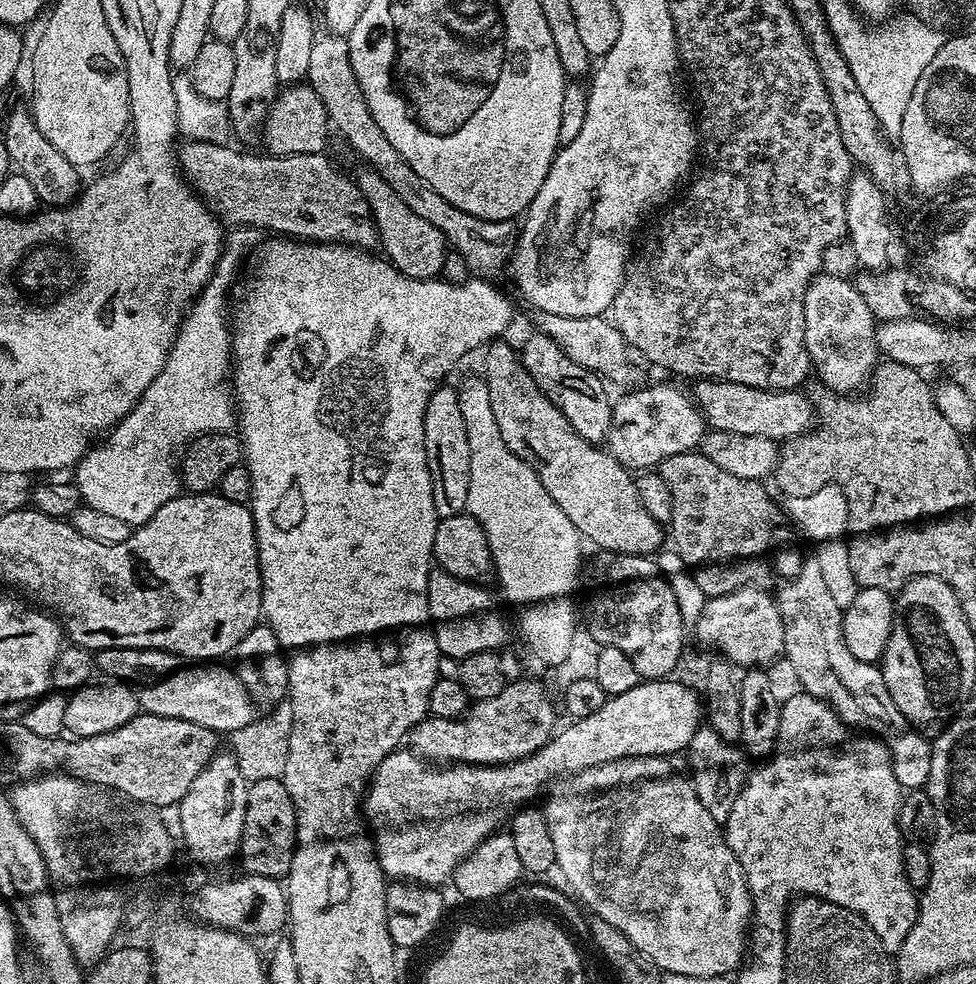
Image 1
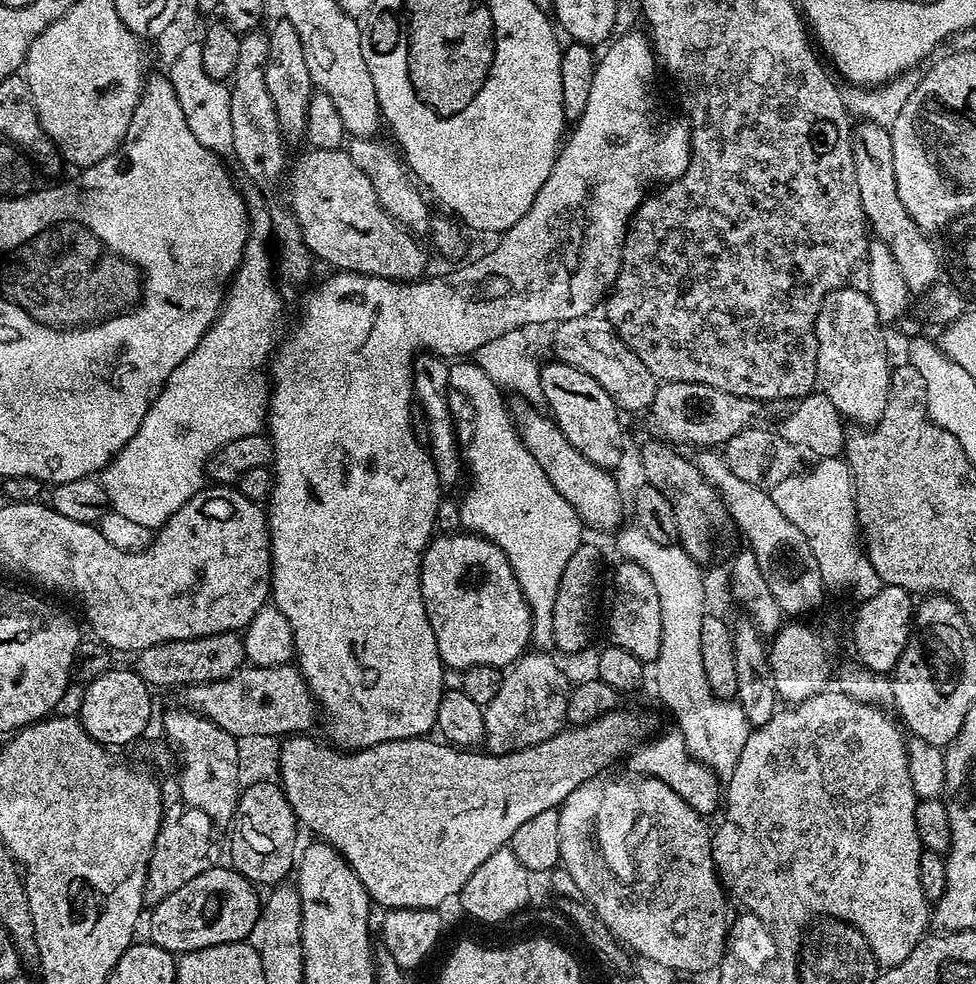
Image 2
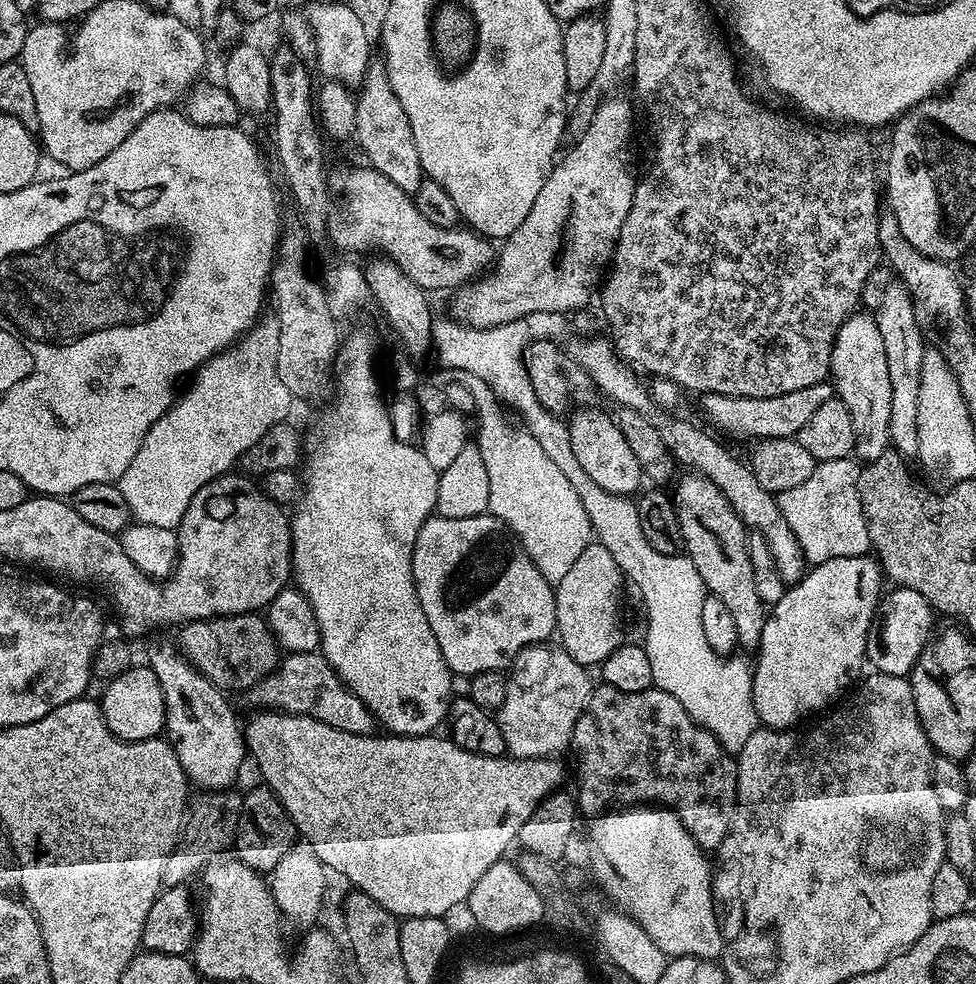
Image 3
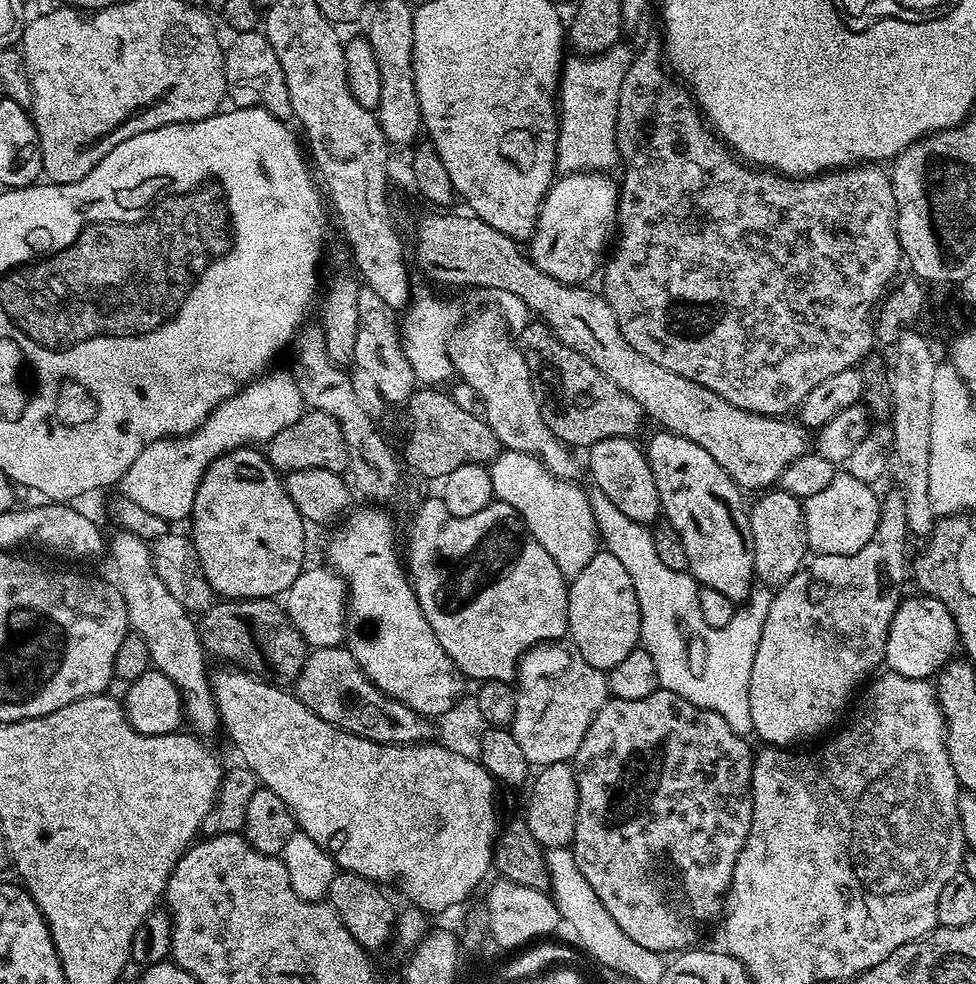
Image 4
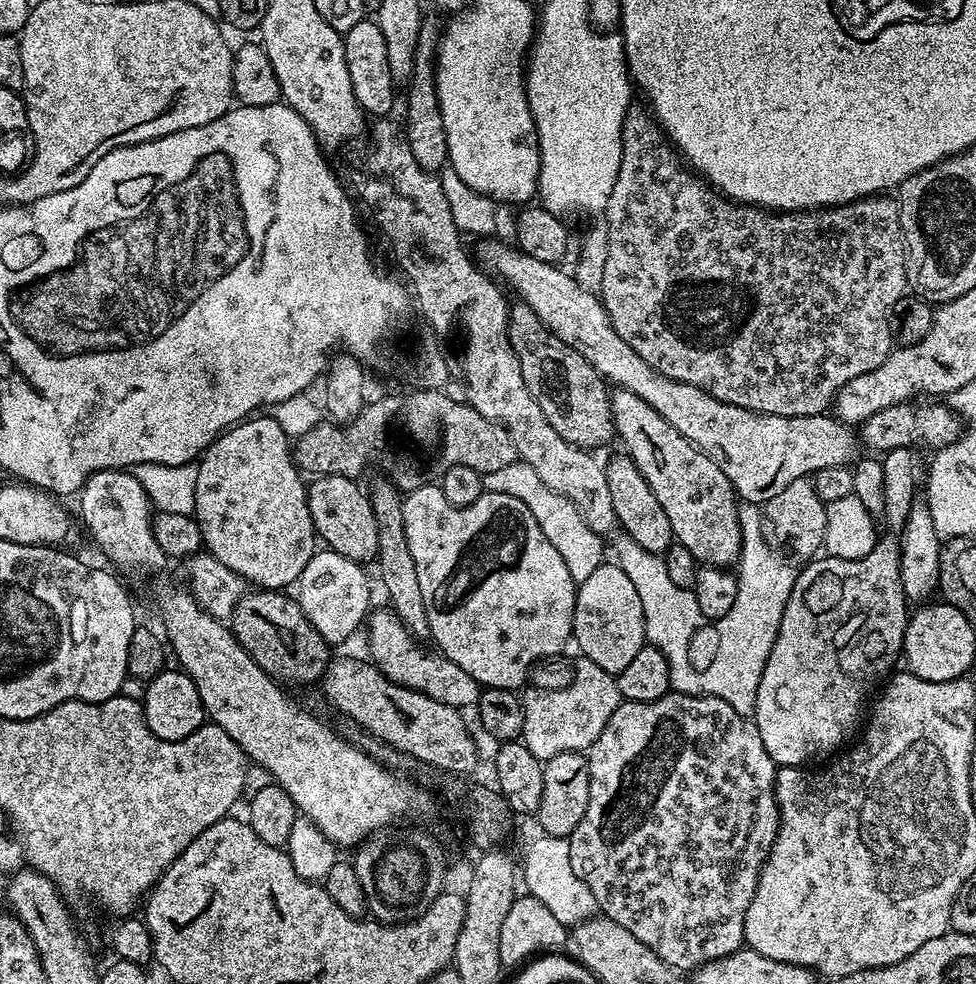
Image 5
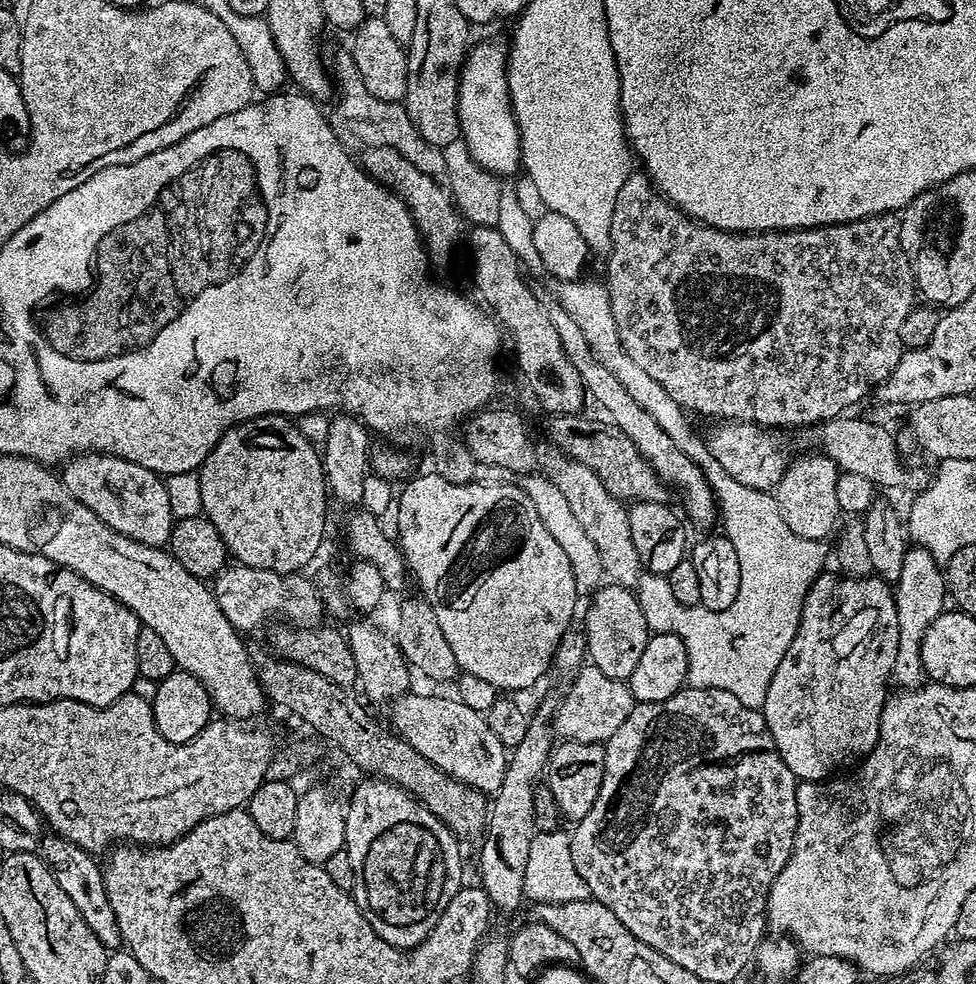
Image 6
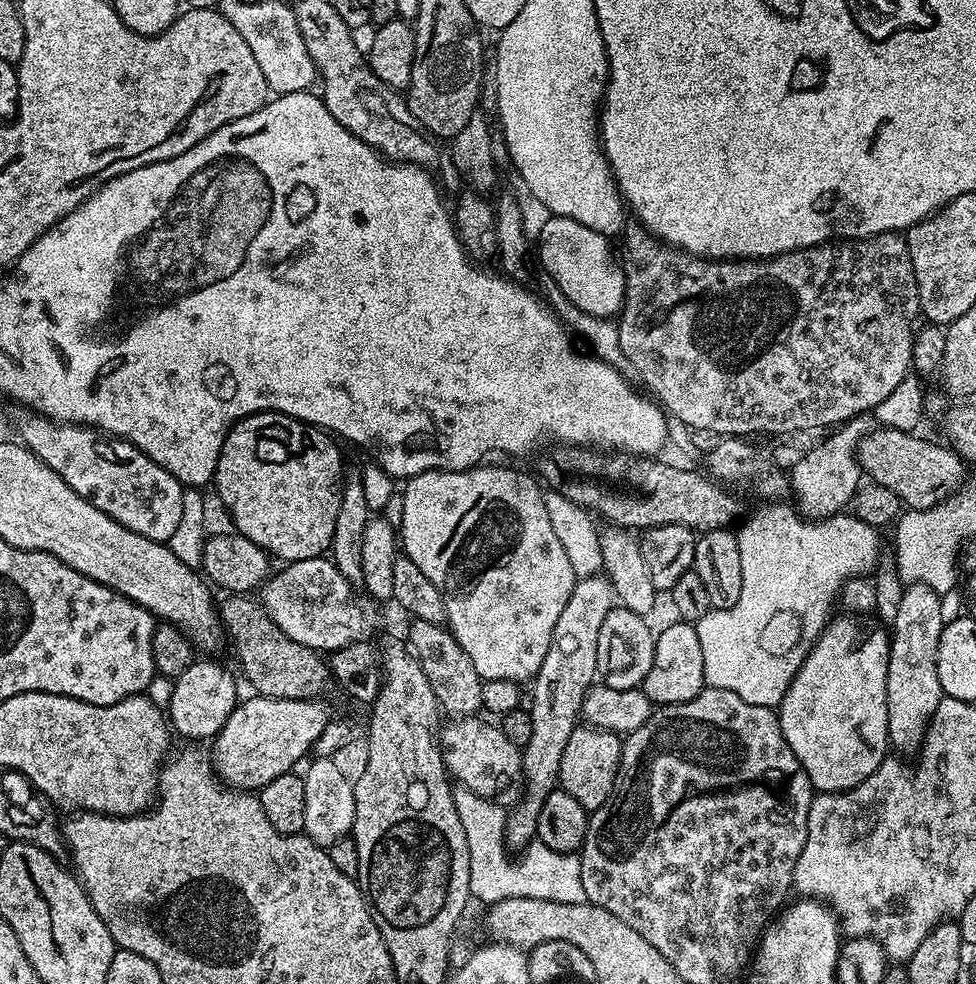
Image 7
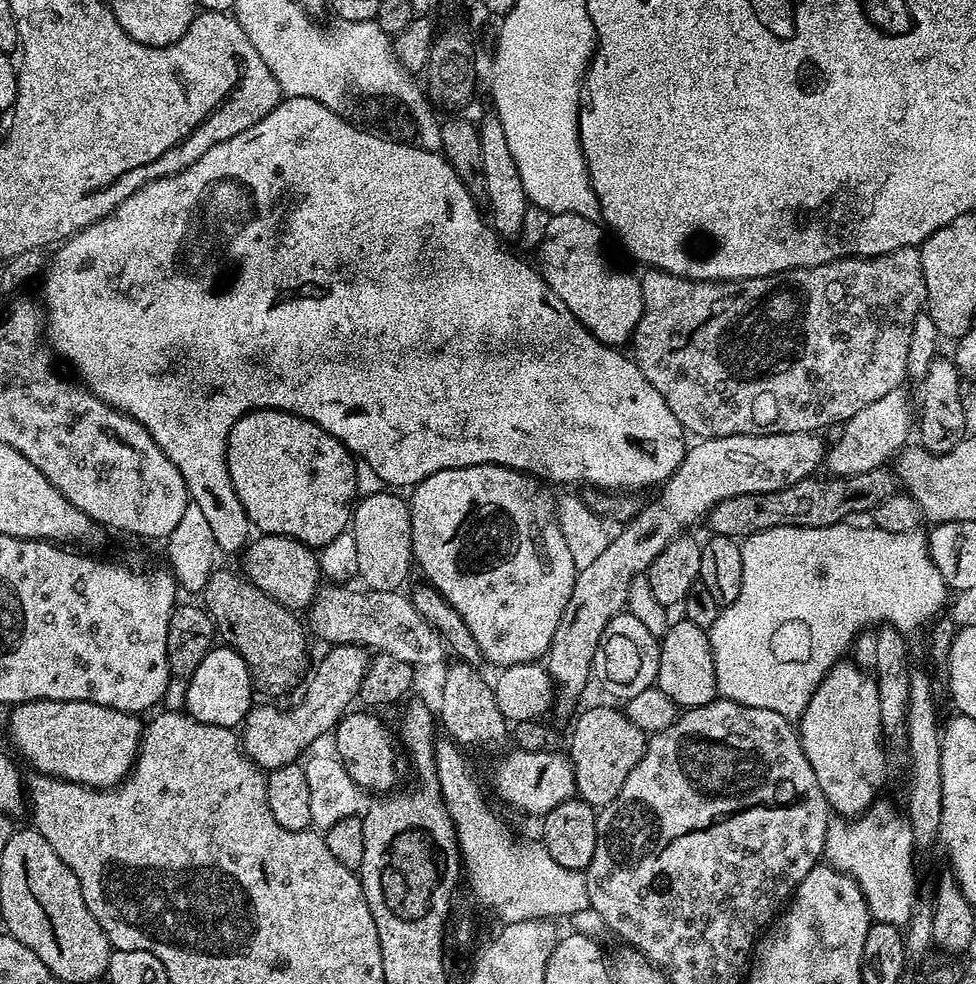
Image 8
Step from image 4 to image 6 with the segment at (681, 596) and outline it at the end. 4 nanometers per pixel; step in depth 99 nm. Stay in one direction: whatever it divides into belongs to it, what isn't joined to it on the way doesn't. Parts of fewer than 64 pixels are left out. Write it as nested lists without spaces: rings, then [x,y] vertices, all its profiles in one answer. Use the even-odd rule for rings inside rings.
[[[588,279],[555,289],[556,299],[566,314],[578,322],[590,346],[590,354],[594,354],[594,358],[598,358],[606,370],[614,373],[614,378],[622,382],[634,402],[638,402],[638,406],[642,406],[642,410],[646,410],[646,414],[650,414],[650,418],[662,426],[674,446],[683,448],[685,454],[700,467],[716,496],[722,520],[724,516],[723,535],[734,542],[734,550],[738,550],[738,562],[742,566],[738,598],[734,598],[734,606],[721,612],[703,606],[682,606],[682,602],[670,594],[667,576],[655,576],[645,571],[636,583],[634,593],[645,614],[649,633],[672,632],[682,638],[686,646],[688,684],[691,687],[726,690],[734,694],[742,706],[763,709],[774,670],[778,670],[782,654],[790,650],[790,642],[794,642],[796,637],[810,586],[825,571],[824,559],[828,556],[824,549],[825,541],[794,534],[794,530],[786,526],[771,491],[742,486],[738,478],[732,478],[726,470],[722,470],[718,458],[710,454],[707,443],[692,433],[689,413],[678,402],[674,402],[674,398],[666,394],[666,389],[659,382],[654,382],[654,378],[650,378],[650,374],[646,374],[646,370],[642,370],[642,366],[638,366],[630,354],[626,354],[622,338],[618,338],[614,310],[610,310],[607,287],[601,281],[599,284],[596,280]]]

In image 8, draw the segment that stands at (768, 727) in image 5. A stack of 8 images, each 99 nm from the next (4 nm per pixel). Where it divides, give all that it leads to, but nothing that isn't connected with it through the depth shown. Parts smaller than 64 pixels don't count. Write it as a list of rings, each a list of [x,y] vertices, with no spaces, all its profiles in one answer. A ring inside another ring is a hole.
[[[842,658],[839,660],[824,675],[814,690],[810,702],[798,721],[798,735],[802,750],[806,754],[806,762],[810,762],[810,767],[818,778],[818,786],[822,786],[822,794],[826,794],[829,809],[841,817],[855,818],[871,804],[876,803],[881,795],[880,787],[884,784],[884,743],[886,743],[886,737],[878,710],[876,682],[875,679],[870,678],[867,671],[853,663],[851,659]]]

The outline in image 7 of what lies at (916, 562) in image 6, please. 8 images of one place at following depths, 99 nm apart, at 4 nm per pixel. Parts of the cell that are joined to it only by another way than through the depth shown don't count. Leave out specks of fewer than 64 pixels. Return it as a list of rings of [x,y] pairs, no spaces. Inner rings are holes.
[[[908,584],[902,594],[902,602],[898,602],[898,615],[895,616],[894,622],[890,626],[890,639],[888,641],[888,669],[886,670],[886,706],[888,707],[888,743],[893,749],[896,748],[901,757],[915,757],[920,751],[920,747],[924,745],[924,736],[928,732],[928,724],[932,721],[934,710],[938,710],[940,701],[944,699],[944,691],[938,682],[938,642],[940,635],[946,623],[946,615],[944,616],[944,608],[942,605],[942,597],[934,590],[930,590],[930,586],[925,584]]]

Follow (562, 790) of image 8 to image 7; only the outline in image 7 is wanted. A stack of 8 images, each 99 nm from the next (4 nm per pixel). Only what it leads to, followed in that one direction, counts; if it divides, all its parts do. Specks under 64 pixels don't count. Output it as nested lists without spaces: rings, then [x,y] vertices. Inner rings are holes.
[[[476,716],[453,719],[439,729],[439,746],[449,777],[457,785],[468,788],[487,800],[498,798],[501,805],[515,806],[522,795],[524,771],[520,761],[522,752],[506,738],[506,734],[495,723]]]

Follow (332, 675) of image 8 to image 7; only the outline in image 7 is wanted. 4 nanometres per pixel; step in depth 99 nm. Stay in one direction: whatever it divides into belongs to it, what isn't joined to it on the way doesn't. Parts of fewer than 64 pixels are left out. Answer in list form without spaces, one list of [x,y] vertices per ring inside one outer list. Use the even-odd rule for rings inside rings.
[[[255,694],[249,697],[237,703],[230,718],[226,718],[226,726],[211,741],[210,759],[223,783],[241,790],[259,790],[274,782],[274,778],[293,771],[295,764],[313,751],[330,715],[320,698],[279,700]]]

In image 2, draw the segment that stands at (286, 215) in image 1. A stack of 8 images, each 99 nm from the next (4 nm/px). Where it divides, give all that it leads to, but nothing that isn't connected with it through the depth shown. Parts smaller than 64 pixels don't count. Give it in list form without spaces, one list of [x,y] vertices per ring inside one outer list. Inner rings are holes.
[[[312,148],[308,150],[305,156],[300,156],[296,160],[296,165],[291,165],[290,171],[286,176],[286,188],[288,184],[288,200],[287,203],[292,209],[296,225],[302,230],[302,238],[306,242],[306,246],[312,251],[313,257],[317,261],[325,260],[328,264],[333,264],[331,267],[336,270],[345,272],[361,272],[367,276],[381,276],[387,280],[403,280],[411,282],[419,280],[429,271],[428,256],[424,253],[424,248],[419,244],[417,237],[409,232],[407,228],[402,227],[398,221],[390,214],[386,214],[386,210],[382,210],[382,206],[378,202],[378,194],[374,194],[374,186],[370,186],[370,178],[366,178],[366,174],[362,174],[362,170],[358,170],[358,166],[354,166],[354,162],[350,159],[350,154],[347,150],[340,148]]]

